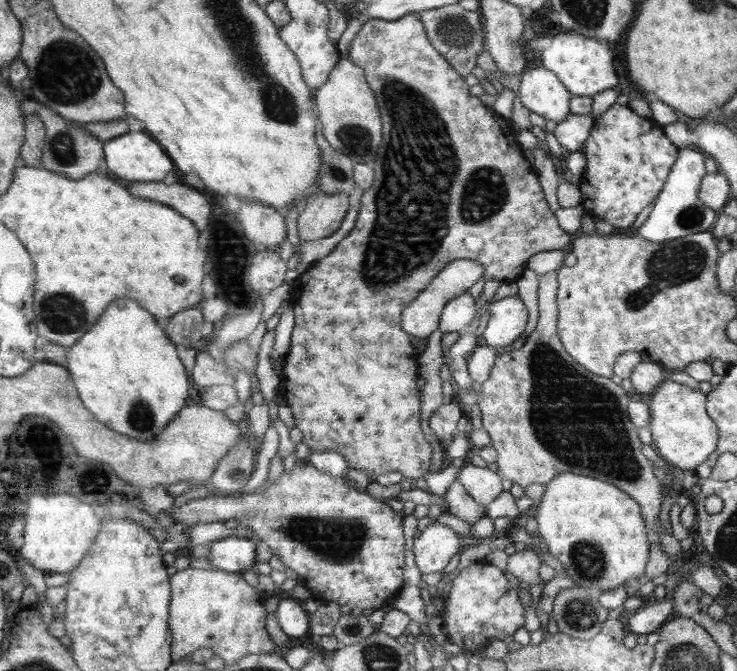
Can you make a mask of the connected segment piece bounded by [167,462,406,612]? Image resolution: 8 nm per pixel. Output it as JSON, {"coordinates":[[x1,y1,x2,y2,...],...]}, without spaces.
{"coordinates":[[312,463,296,464,290,473,280,475,278,481,265,484,254,492,238,495,213,495,189,500,183,506,172,506,167,511,175,522,192,525,209,522,225,522,234,518,244,526,250,527,257,541,264,542,269,552,279,556,281,561,292,568,299,577,300,584,311,590,314,597,322,602,334,602,347,611,364,612,366,608,378,610,385,602,394,597,404,584,404,546,406,546,401,517,390,506,350,487,343,476,324,474]]}

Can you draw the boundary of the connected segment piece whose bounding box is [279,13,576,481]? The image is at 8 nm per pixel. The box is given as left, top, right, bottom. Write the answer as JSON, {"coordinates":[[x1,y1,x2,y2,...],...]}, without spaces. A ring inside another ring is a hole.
{"coordinates":[[408,13,392,21,381,18,369,19,354,37,347,58,363,69,365,79,376,97,380,113,382,142,373,167,375,177,372,187,364,192,360,200,361,209,354,228,346,235,346,238,336,244,336,248,328,256,306,270,303,275,298,276,291,285,289,304,294,310,295,325,289,351,283,359,279,390,285,404,292,409,295,427,302,431,302,442,309,446,311,452,333,450,344,456,348,461,349,468,362,470,364,473,367,472,367,474,373,474,376,477,386,474,386,472,401,472,408,479,412,478,414,481,422,478,428,472,431,466,432,448,425,439,420,418,423,394,416,383,420,376,418,362,420,354,413,347,412,336,402,330,400,312,408,302,412,302,430,284,438,272,454,260,467,259,482,266,485,281,499,280,501,283,516,281,527,269,528,259,533,254,549,250,566,251,576,235,568,234,560,228,557,218,548,207,534,169,517,144,513,126,507,119,496,114,489,103,485,103,477,96,472,96,466,81,430,44,430,39,427,37,418,14],[368,336,370,336,370,348,382,348,378,354,376,354,376,350,368,350]]}

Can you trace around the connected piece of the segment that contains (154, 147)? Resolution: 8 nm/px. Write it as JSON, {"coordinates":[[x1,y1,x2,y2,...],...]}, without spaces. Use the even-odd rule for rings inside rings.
{"coordinates":[[145,131,128,132,112,138,103,144,104,170,119,181,130,182,160,182,167,181,172,174,174,164,160,147]]}

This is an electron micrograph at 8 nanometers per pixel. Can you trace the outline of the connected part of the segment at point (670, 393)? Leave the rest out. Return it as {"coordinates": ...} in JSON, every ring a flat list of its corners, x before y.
{"coordinates":[[666,378,652,393,649,403,649,427,652,444,658,454,673,467,684,471,695,469,715,450,719,439,718,427,706,411,706,395,701,391]]}

